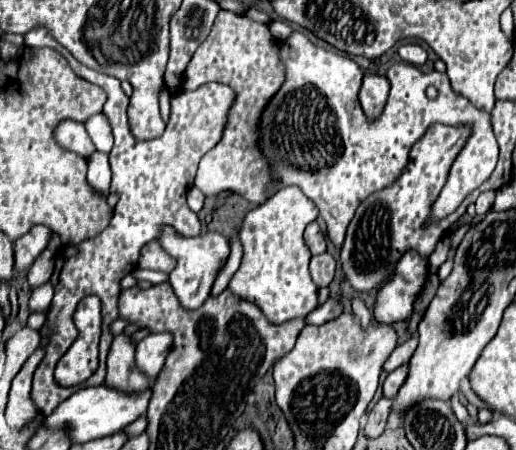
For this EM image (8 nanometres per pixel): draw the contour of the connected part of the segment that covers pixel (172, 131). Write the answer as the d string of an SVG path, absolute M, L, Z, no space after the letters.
M37 26L35 30L29 30L25 34L25 46L49 46L55 48L73 68L77 76L83 80L101 86L107 92L107 102L103 108L103 114L107 116L111 124L111 132L115 138L115 146L109 154L111 164L111 192L119 194L119 202L113 210L111 224L95 238L85 240L77 246L63 246L55 254L55 270L51 276L51 284L55 288L55 296L47 314L45 326L51 326L55 334L51 336L51 342L47 344L47 354L33 376L33 402L37 408L49 416L61 402L65 402L79 386L75 388L61 388L57 382L53 382L53 370L59 362L59 358L69 350L69 346L77 338L77 328L71 322L73 312L81 298L95 294L101 298L103 304L103 334L99 342L99 370L85 382L85 386L101 386L105 382L105 360L111 346L111 330L109 326L119 318L117 308L117 296L121 292L121 280L125 274L133 272L137 268L139 250L147 244L157 240L163 226L173 226L177 234L185 238L193 238L201 234L201 224L195 212L187 206L187 190L193 186L193 178L197 172L199 160L221 140L223 128L227 124L227 114L231 110L231 104L235 102L235 92L229 86L223 84L205 84L193 92L183 90L175 96L171 96L171 118L163 132L163 136L151 140L151 142L137 142L129 130L127 122L127 106L129 98L121 90L121 84L117 78L101 74L79 60L71 56L71 52L61 46L43 26Z

